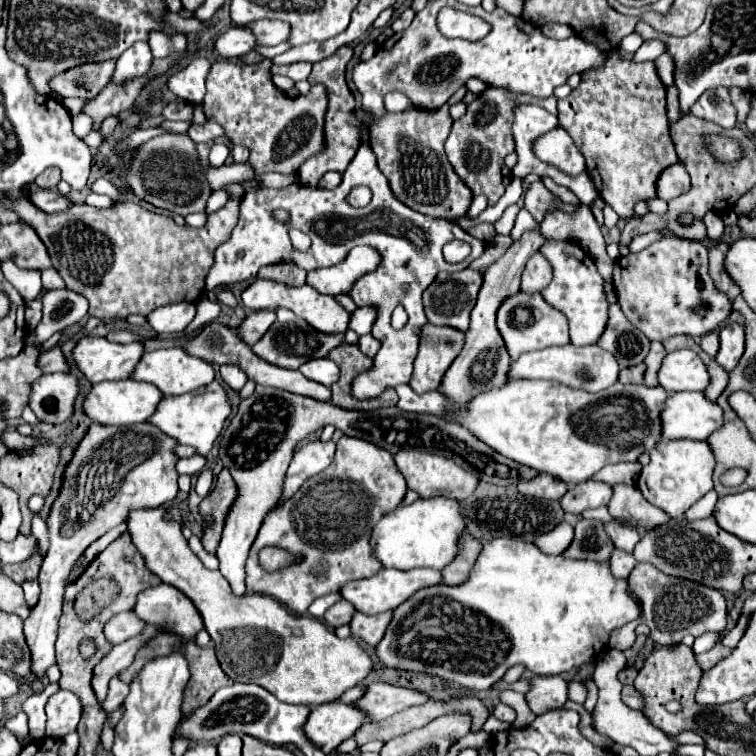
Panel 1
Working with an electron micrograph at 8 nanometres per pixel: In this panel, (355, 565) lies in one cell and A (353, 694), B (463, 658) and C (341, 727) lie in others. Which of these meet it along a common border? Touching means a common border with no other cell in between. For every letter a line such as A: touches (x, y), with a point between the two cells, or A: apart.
A: apart
B: apart
C: apart

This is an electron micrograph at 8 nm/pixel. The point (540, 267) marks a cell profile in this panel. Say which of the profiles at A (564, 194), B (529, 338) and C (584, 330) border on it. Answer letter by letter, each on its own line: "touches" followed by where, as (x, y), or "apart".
A: apart
B: touches (529, 292)
C: touches (551, 267)

